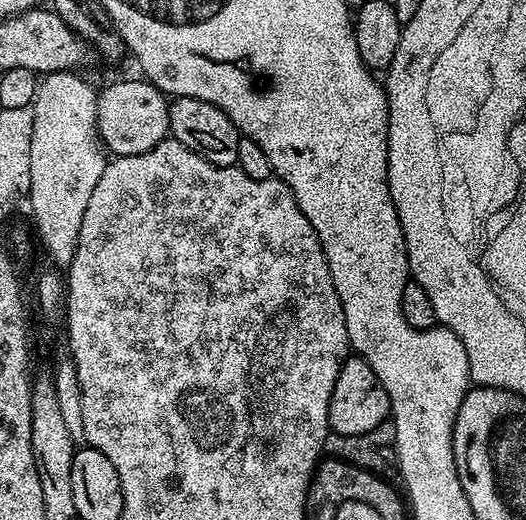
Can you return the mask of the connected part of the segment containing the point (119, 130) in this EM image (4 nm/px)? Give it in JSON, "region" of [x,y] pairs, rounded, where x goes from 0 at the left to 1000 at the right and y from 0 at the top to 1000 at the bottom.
{"region":[[[217,158],[192,167],[186,183],[183,256],[192,279],[217,300],[251,300],[281,292],[323,256],[323,212],[317,183],[285,158]]]}

